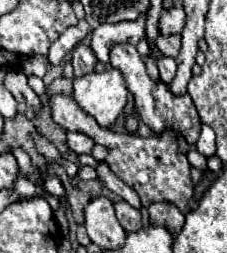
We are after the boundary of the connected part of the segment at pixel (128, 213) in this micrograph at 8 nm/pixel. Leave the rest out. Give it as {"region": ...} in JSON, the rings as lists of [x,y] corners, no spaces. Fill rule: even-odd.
{"region":[[[119,201],[115,203],[115,211],[117,211],[117,219],[123,225],[123,229],[127,233],[141,229],[141,211],[131,207],[127,201]]]}

